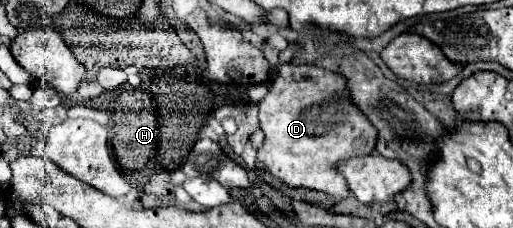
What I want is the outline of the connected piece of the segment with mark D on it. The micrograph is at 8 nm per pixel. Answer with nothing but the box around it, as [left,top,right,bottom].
[257,40,377,198]

